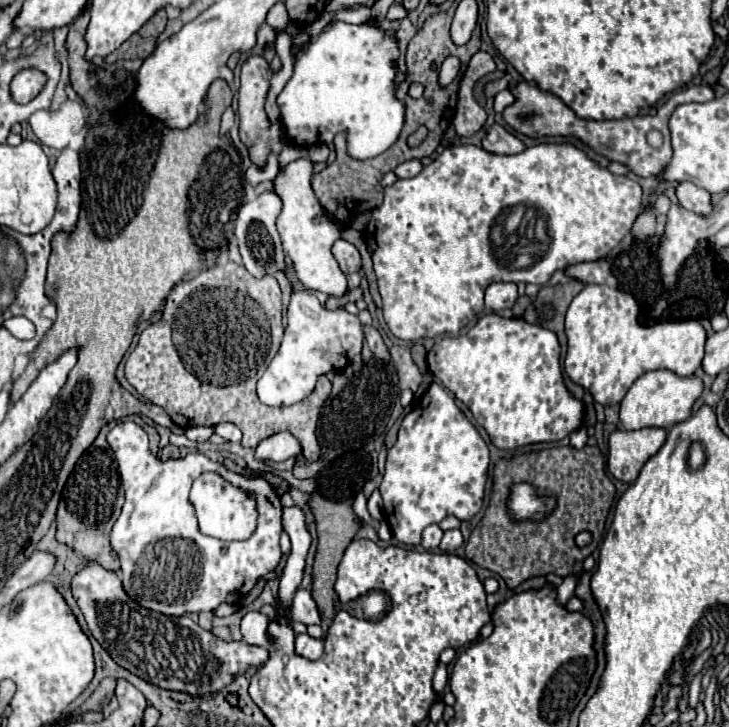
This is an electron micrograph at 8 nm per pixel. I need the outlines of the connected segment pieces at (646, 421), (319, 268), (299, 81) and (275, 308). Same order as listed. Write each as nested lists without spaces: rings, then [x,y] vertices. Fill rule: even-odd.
[[[652,370],[640,376],[620,404],[620,424],[626,430],[642,428],[670,428],[690,416],[694,400],[702,394],[702,380],[696,376],[680,378],[670,370]]]
[[[300,158],[298,162],[290,162],[278,170],[274,178],[274,192],[282,198],[282,212],[276,226],[282,238],[282,246],[290,256],[296,268],[296,276],[304,288],[318,290],[328,296],[342,296],[346,292],[346,276],[330,252],[332,244],[342,236],[342,230],[338,230],[338,222],[330,222],[330,218],[322,214],[322,204],[318,202],[310,184],[312,174],[314,164],[308,158]]]
[[[336,22],[322,30],[322,34],[308,44],[304,44],[294,62],[294,74],[278,96],[282,126],[286,130],[286,140],[294,146],[312,144],[332,144],[334,136],[342,130],[348,132],[348,154],[358,160],[374,158],[388,150],[404,124],[404,106],[394,98],[394,74],[392,62],[398,58],[398,48],[394,34],[378,28],[374,24],[344,24]]]
[[[228,262],[226,266],[214,266],[196,274],[194,278],[186,278],[178,282],[170,296],[168,306],[164,306],[164,314],[160,322],[150,324],[138,340],[138,346],[126,360],[126,378],[128,382],[152,404],[162,406],[174,424],[182,428],[190,426],[216,426],[220,422],[234,422],[242,430],[242,446],[256,448],[258,442],[279,432],[288,430],[302,444],[302,454],[308,462],[320,458],[320,444],[316,438],[316,426],[320,418],[320,408],[330,396],[332,384],[326,376],[322,376],[316,384],[316,390],[300,404],[290,408],[270,408],[260,406],[256,398],[256,382],[260,368],[264,370],[268,362],[278,352],[282,342],[282,292],[274,276],[252,278],[248,270],[240,264]],[[180,338],[188,338],[190,342],[178,342]]]

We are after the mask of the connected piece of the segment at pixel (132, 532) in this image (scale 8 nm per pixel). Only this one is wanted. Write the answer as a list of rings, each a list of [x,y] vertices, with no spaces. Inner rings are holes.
[[[118,422],[108,434],[108,444],[114,450],[126,492],[122,514],[110,532],[110,542],[122,564],[124,590],[134,602],[168,616],[216,610],[220,602],[236,604],[242,600],[258,578],[278,568],[282,560],[282,502],[262,476],[236,474],[224,464],[212,462],[202,452],[160,462],[160,458],[152,456],[146,448],[146,432],[134,422]],[[204,472],[216,472],[234,486],[252,490],[250,494],[256,498],[260,514],[252,538],[244,542],[222,542],[198,530],[188,494],[192,482]]]

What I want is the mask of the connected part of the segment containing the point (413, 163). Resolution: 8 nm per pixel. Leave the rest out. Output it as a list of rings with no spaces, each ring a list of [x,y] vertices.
[[[408,160],[408,162],[400,164],[394,172],[398,178],[414,178],[422,172],[422,162],[420,160]]]

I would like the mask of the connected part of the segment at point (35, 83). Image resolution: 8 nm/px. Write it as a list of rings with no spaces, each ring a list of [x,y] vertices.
[[[22,70],[20,74],[14,76],[12,84],[10,84],[10,92],[12,98],[16,102],[30,102],[44,86],[46,76],[38,70]]]

